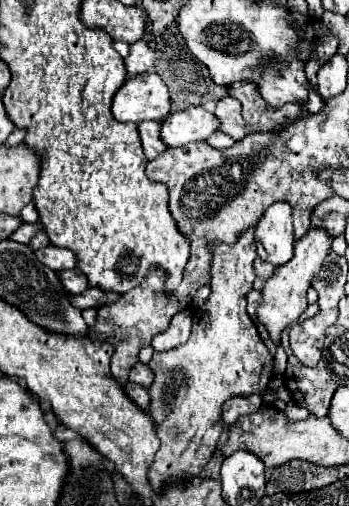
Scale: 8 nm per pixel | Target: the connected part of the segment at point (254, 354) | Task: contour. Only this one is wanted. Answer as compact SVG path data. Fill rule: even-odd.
M254 228L246 230L236 246L220 244L214 248L212 258L212 294L204 306L204 312L198 310L192 316L192 336L186 344L176 346L166 352L154 352L148 366L152 366L156 378L150 386L150 412L158 426L160 434L160 450L156 454L154 466L150 468L150 484L154 490L160 490L162 484L170 482L172 478L194 478L212 458L226 424L222 420L222 404L234 396L248 396L248 394L264 394L268 388L270 378L274 376L274 356L270 354L268 346L258 334L256 324L246 312L246 294L252 290L256 272L254 260L258 258L254 246Z

